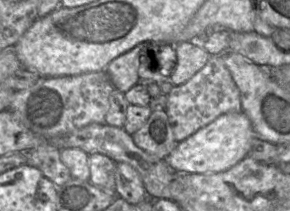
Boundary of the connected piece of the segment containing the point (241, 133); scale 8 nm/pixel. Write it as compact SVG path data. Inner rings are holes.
M243 111L228 112L178 143L165 160L177 172L196 174L223 172L248 156L254 138L255 132L247 115Z

